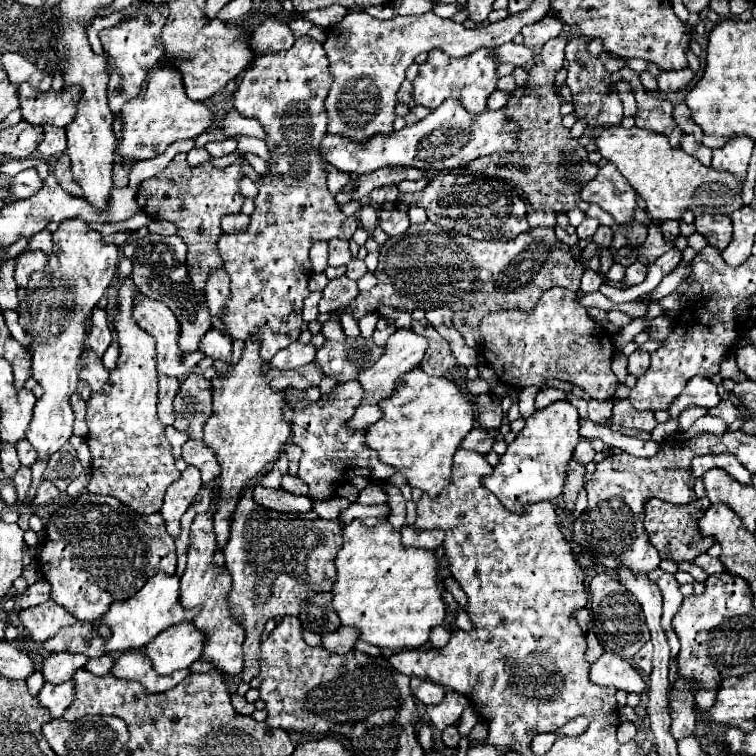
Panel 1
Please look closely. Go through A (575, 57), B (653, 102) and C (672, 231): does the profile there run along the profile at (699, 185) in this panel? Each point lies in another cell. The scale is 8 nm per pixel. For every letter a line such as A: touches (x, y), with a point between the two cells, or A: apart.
A: touches (610, 126)
B: touches (658, 132)
C: touches (669, 219)

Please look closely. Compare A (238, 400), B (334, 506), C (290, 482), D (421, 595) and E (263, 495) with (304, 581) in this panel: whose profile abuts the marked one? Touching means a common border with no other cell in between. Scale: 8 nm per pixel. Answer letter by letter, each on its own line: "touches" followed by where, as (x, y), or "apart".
A: touches (232, 514)
B: touches (325, 518)
C: apart
D: touches (336, 557)
E: touches (254, 499)

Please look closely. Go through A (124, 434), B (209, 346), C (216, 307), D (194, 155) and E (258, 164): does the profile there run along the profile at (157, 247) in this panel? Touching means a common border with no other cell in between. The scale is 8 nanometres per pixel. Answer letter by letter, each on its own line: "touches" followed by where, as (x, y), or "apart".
A: touches (135, 284)
B: touches (202, 337)
C: touches (207, 304)
D: apart
E: apart

